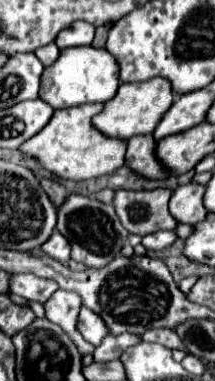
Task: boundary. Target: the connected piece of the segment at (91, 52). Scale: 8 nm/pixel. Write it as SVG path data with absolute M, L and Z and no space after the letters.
M72 46L60 50L58 60L44 68L40 98L46 100L46 104L50 104L52 108L70 108L86 102L106 102L116 94L118 86L118 64L108 50L92 46Z

